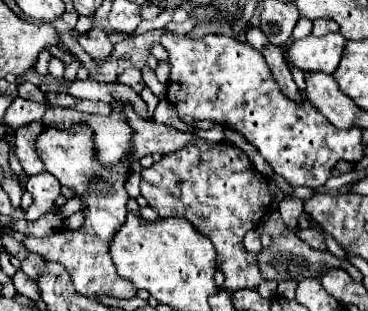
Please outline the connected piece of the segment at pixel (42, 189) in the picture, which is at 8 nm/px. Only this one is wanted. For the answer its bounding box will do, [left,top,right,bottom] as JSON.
[25,173,61,221]

